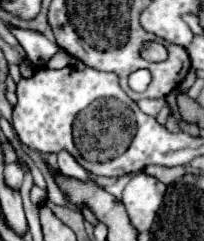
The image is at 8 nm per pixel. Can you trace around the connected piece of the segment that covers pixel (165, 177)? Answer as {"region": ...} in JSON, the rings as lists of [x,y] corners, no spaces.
{"region":[[[146,166],[142,172],[158,178],[164,184],[172,184],[174,180],[178,180],[184,174],[184,166],[176,166],[176,168],[166,168],[166,166]]]}

